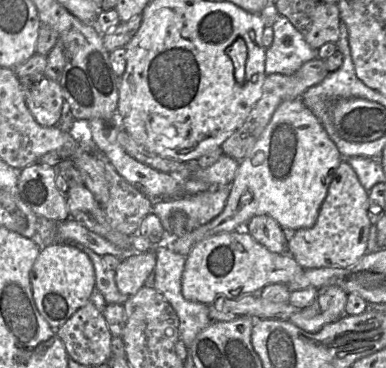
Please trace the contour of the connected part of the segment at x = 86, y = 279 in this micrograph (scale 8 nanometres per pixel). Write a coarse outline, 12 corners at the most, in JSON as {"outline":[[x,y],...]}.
{"outline":[[70,243],[42,247],[36,307],[58,330],[90,301],[95,271]]}

